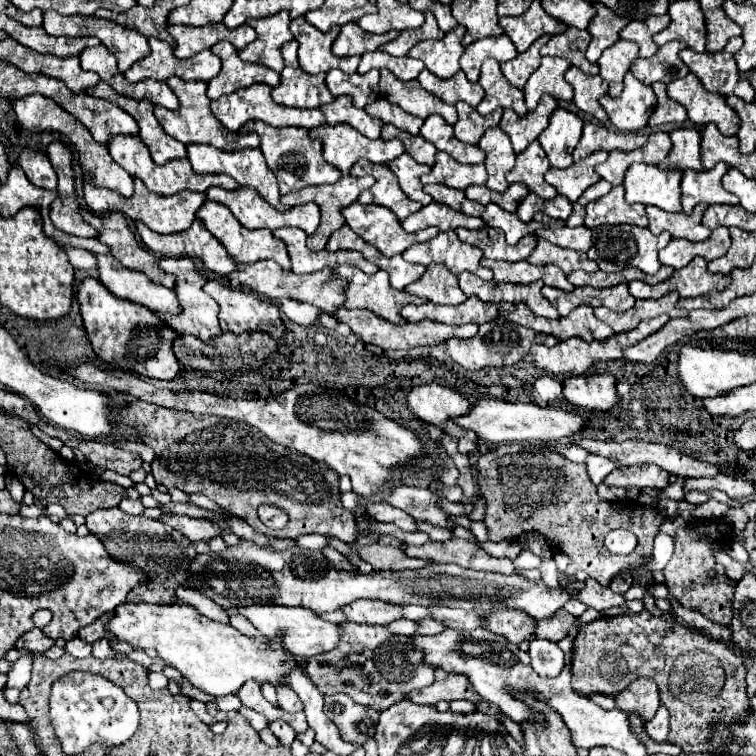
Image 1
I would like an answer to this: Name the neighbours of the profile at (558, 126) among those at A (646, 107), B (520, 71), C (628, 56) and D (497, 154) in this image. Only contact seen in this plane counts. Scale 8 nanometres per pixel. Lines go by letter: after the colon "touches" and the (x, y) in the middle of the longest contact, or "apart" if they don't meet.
A: apart
B: apart
C: apart
D: apart

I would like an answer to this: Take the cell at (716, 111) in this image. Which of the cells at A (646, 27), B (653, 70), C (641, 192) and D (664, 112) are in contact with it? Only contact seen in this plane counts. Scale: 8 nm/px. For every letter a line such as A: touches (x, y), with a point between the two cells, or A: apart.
A: apart
B: touches (678, 78)
C: apart
D: touches (678, 102)

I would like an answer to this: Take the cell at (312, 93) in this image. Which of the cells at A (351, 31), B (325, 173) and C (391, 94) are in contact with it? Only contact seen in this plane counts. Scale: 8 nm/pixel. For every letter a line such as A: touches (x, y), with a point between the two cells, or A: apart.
A: apart
B: apart
C: apart

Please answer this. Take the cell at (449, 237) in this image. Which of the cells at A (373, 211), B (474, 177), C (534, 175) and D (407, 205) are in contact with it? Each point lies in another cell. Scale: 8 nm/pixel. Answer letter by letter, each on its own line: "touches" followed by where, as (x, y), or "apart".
A: touches (416, 242)
B: apart
C: apart
D: apart

